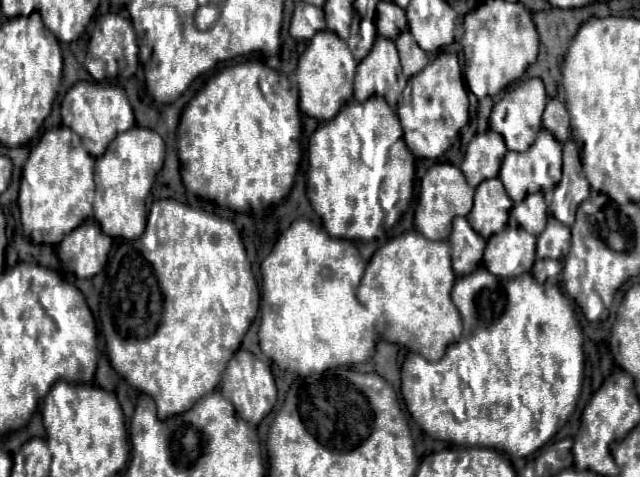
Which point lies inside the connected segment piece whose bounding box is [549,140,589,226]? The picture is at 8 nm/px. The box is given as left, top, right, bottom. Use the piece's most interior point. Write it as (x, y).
(572, 190)

